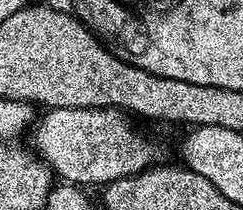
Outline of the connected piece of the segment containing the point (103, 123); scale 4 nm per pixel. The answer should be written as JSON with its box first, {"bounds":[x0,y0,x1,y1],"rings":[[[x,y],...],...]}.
{"bounds":[33,107,156,188],"rings":[[[57,107],[44,114],[33,126],[33,150],[51,167],[52,175],[64,183],[102,188],[113,180],[139,174],[156,161],[154,144],[131,127],[132,119],[120,109]]]}

